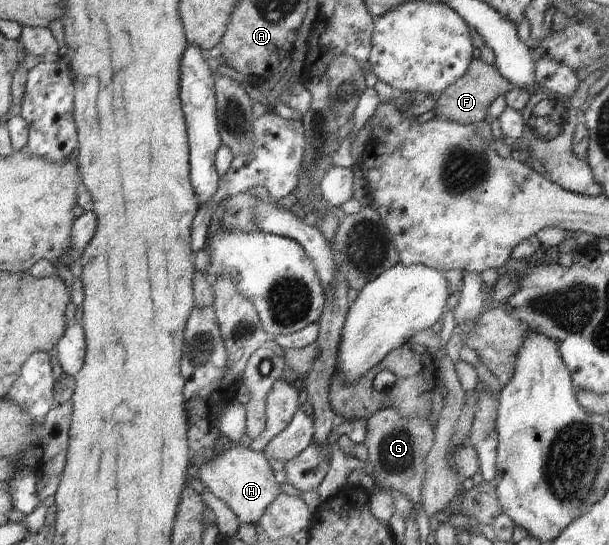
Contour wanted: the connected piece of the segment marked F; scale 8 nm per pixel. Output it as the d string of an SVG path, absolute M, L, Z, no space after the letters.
M480 58L471 61L468 71L437 97L433 119L448 120L460 125L477 124L485 119L491 103L499 95L505 95L514 87L494 66L484 63Z

